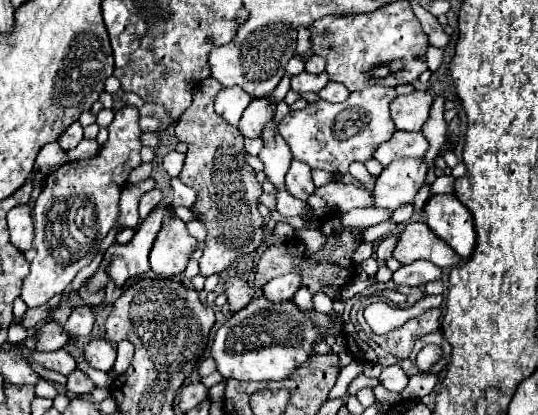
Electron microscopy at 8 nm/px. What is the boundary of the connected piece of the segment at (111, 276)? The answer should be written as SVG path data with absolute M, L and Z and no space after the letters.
M156 208L138 228L134 238L128 244L112 244L98 268L98 272L90 280L90 290L104 288L108 280L116 282L116 286L122 286L128 278L140 276L150 270L148 254L152 248L152 242L162 228L164 216L170 212L170 208Z

